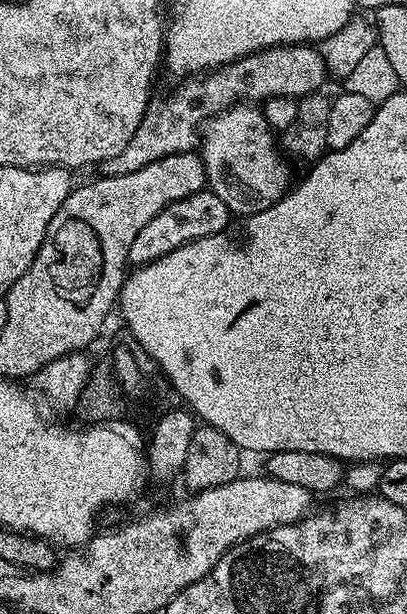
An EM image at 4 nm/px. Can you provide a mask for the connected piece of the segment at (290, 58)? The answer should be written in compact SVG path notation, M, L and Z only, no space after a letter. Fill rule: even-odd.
M314 44L283 45L271 49L256 50L241 60L223 65L202 77L186 78L167 103L169 111L155 101L148 104L142 123L129 141L125 151L103 163L106 176L132 174L149 163L171 154L194 152L201 141L201 126L221 110L241 102L263 103L272 97L302 99L320 92L329 80L326 61ZM115 165L115 169L111 169Z

